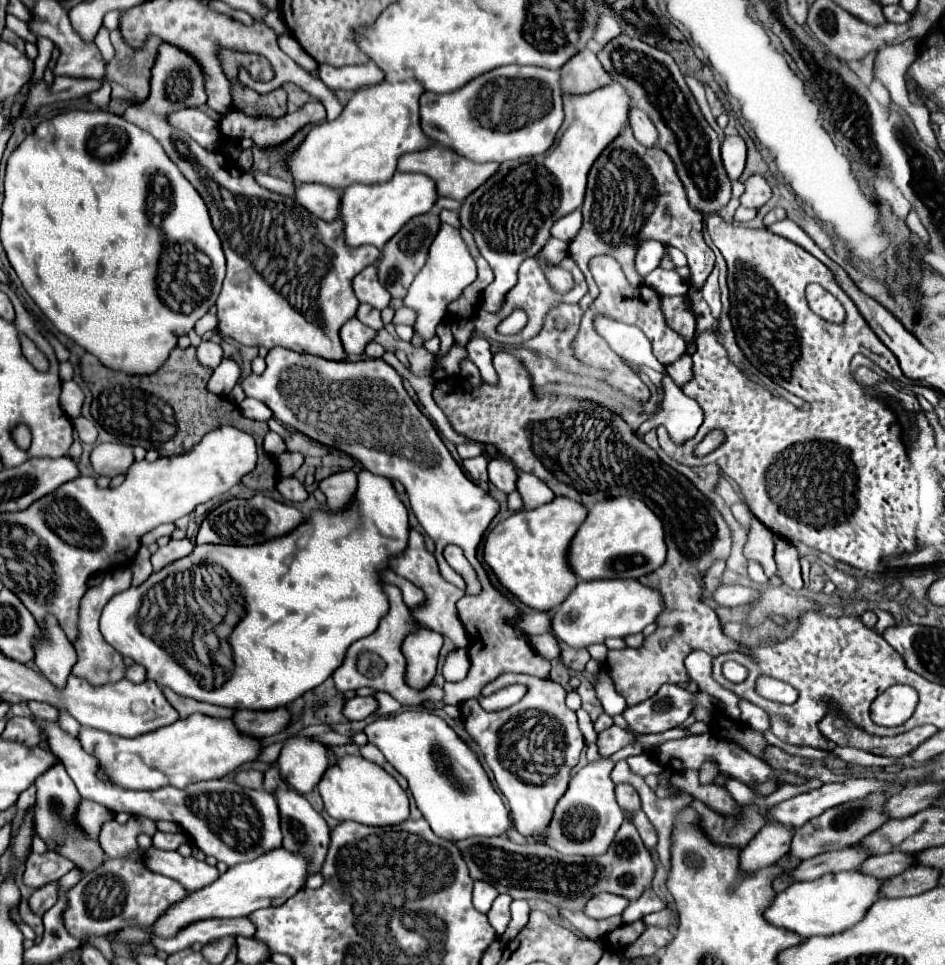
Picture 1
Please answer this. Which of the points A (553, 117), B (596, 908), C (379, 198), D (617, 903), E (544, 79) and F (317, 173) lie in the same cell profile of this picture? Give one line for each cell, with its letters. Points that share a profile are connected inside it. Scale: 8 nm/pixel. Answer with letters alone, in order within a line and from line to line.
A E
B D
C
F

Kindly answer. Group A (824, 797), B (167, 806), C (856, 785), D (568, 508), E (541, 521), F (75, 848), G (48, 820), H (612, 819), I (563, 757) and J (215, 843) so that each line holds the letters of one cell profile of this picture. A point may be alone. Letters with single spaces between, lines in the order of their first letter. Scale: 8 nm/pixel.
A C
B J
D E
F G
H
I

